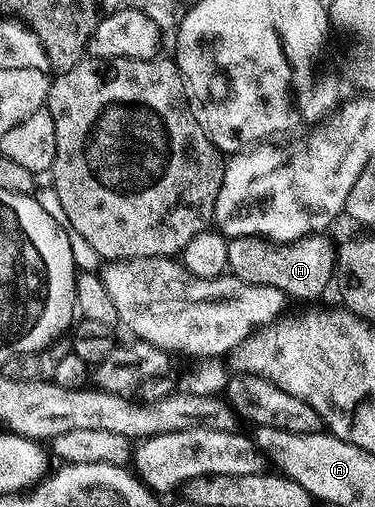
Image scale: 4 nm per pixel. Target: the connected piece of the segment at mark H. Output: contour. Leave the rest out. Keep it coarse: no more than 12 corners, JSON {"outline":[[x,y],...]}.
{"outline":[[326,234],[275,242],[235,236],[229,271],[286,298],[314,302],[331,287]]}

